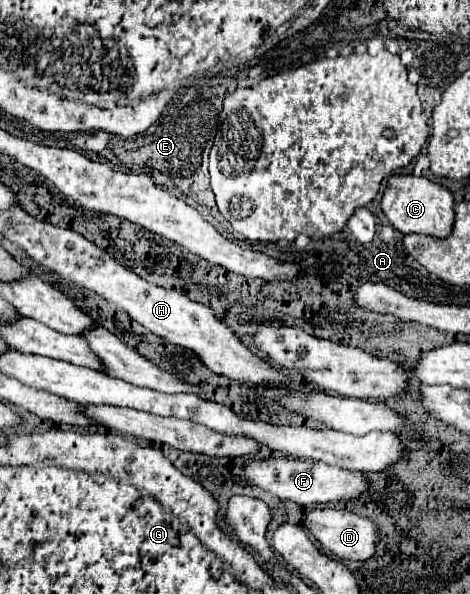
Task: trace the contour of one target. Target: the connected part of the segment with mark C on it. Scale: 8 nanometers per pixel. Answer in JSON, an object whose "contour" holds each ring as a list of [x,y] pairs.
{"contour":[[[394,174],[388,178],[386,190],[382,194],[382,212],[390,224],[402,232],[422,232],[436,238],[446,238],[452,232],[454,224],[454,196],[446,186],[440,186],[424,176],[414,174]]]}

